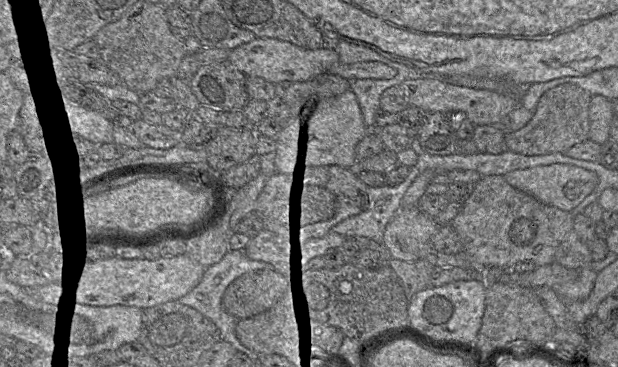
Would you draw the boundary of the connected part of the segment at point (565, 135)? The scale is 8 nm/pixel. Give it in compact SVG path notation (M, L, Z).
M564 83L547 90L539 99L532 119L521 129L507 131L507 150L522 155L565 153L572 146L589 139L591 96L582 88Z

